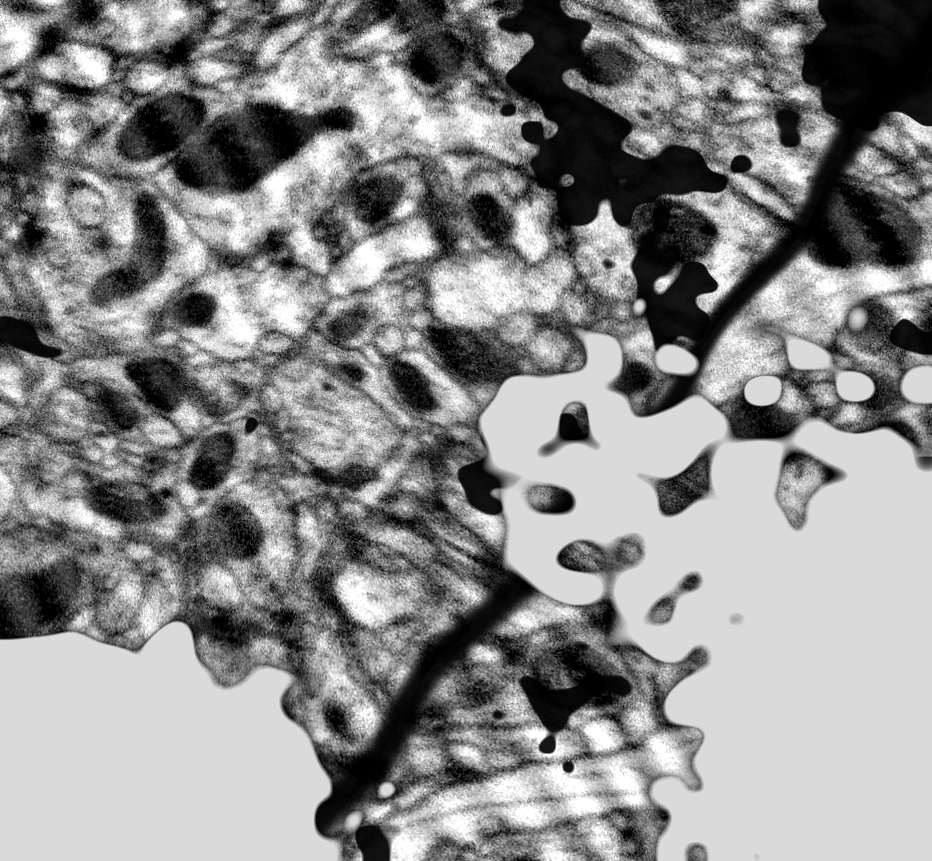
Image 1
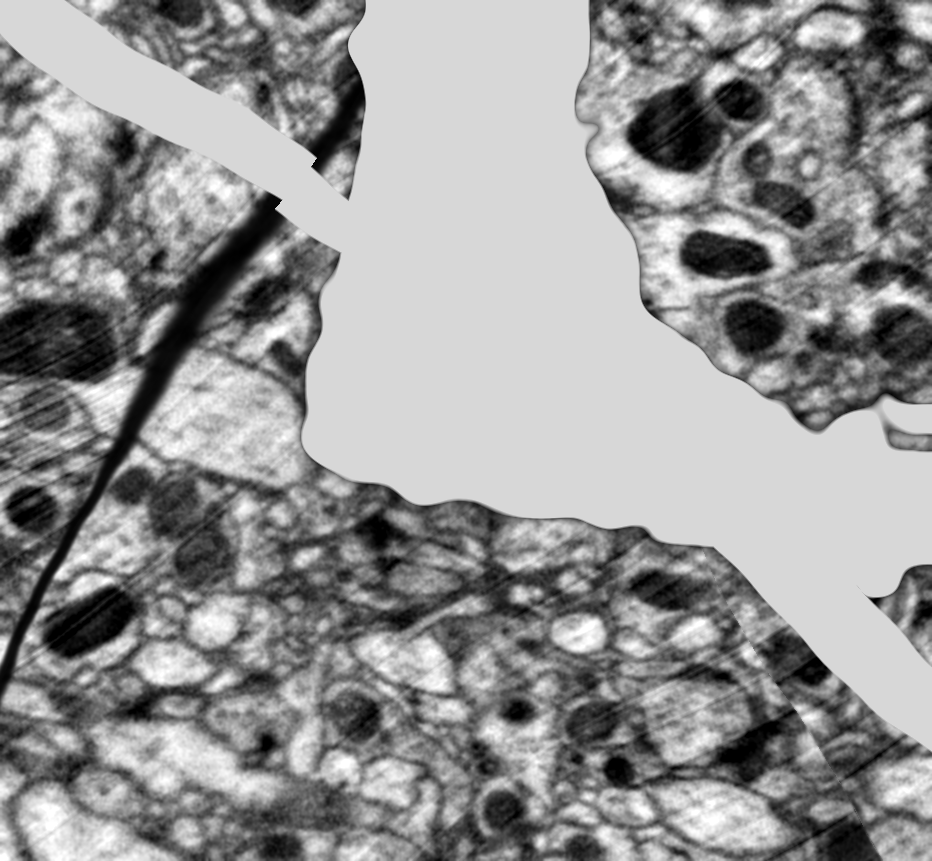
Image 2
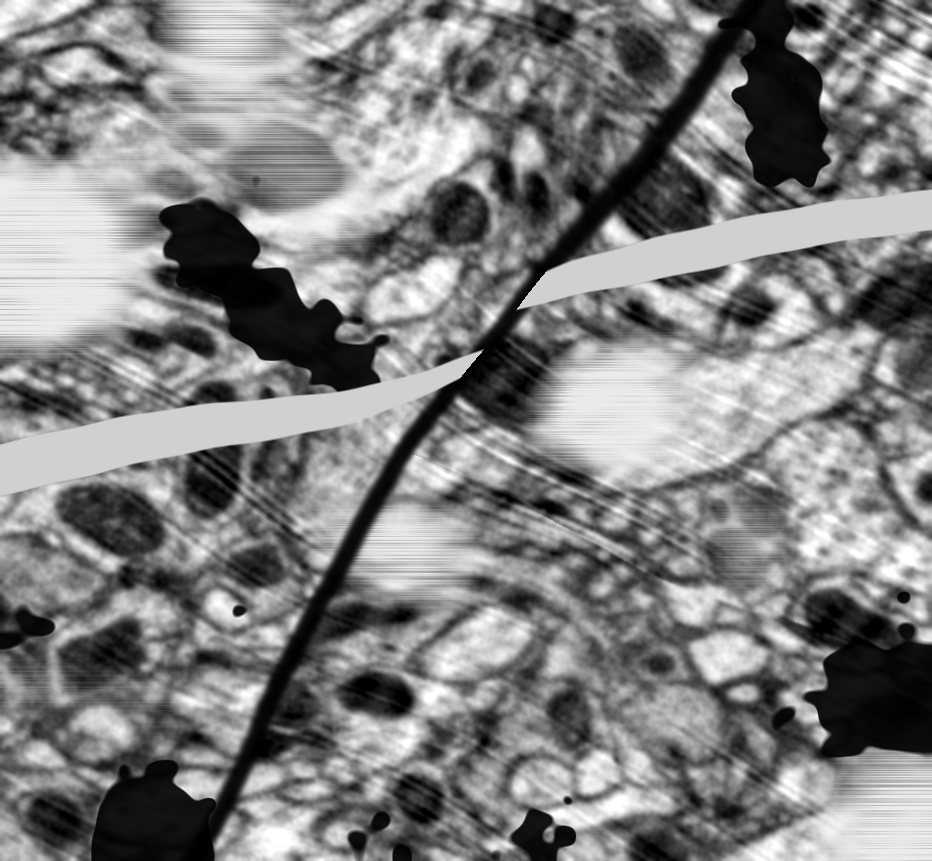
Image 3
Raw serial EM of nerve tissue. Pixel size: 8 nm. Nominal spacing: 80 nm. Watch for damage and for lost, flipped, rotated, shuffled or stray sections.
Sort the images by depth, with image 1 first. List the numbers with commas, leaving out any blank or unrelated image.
1, 2, 3

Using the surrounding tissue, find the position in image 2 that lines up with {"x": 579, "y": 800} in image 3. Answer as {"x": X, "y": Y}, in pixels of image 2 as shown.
{"x": 361, "y": 800}

